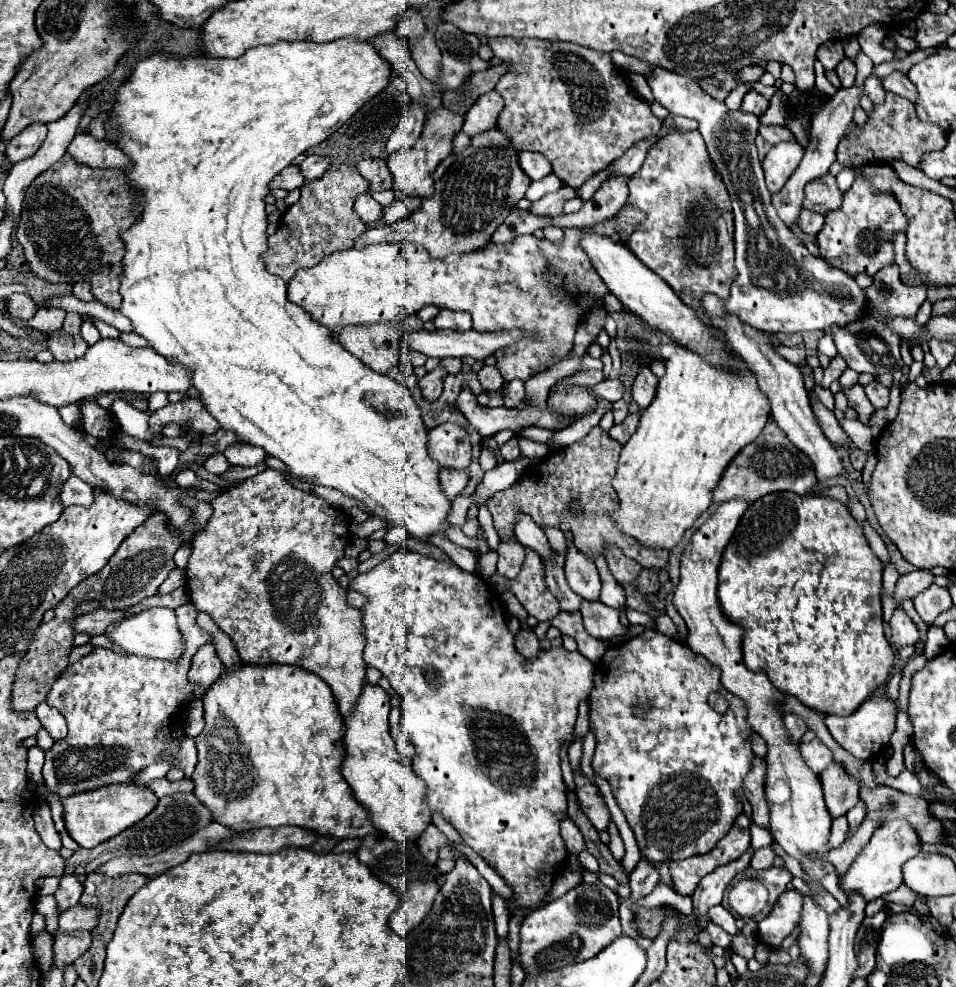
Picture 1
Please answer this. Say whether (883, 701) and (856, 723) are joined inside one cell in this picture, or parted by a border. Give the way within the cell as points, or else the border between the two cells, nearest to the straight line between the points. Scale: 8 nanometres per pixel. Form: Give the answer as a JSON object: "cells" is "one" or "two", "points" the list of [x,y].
{"cells":"one","points":[[870,716]]}

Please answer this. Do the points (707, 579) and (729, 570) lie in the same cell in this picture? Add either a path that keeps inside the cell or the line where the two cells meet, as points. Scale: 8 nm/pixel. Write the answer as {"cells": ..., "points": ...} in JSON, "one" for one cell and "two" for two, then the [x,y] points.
{"cells":"two","points":[[741,517],[733,537],[724,549],[718,571],[720,607],[722,607],[724,615],[732,623],[739,626]]}

